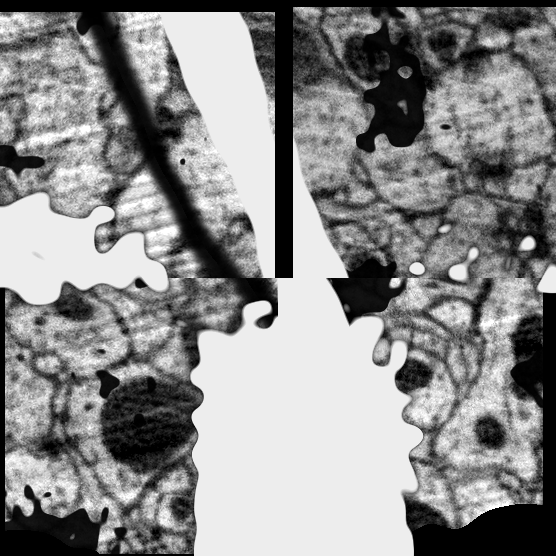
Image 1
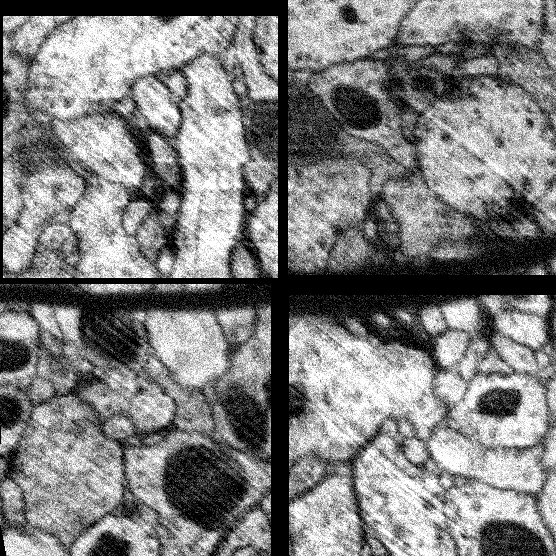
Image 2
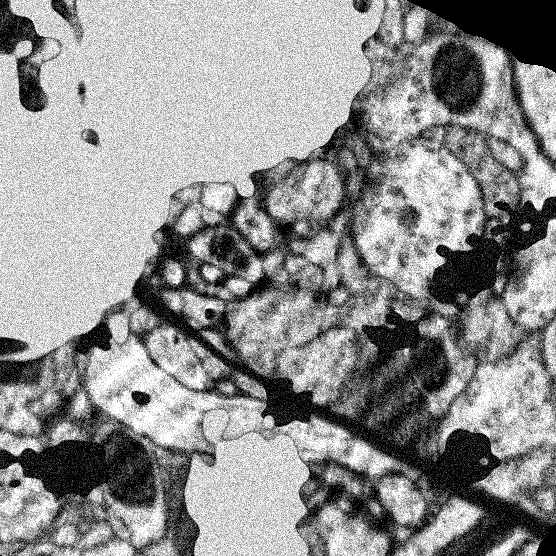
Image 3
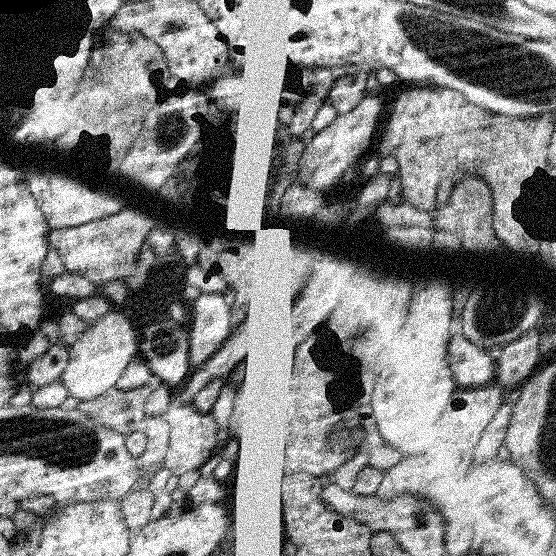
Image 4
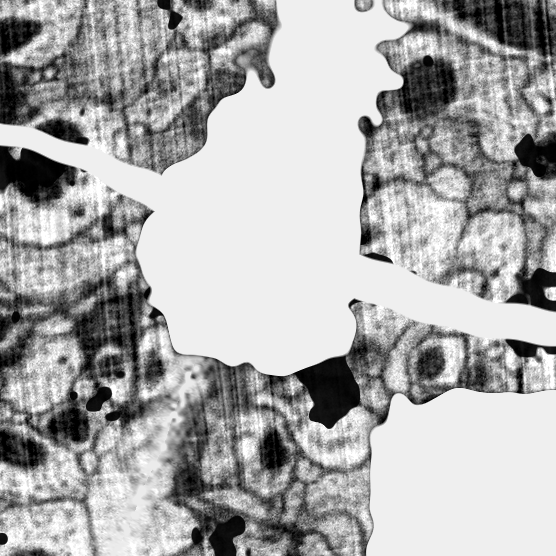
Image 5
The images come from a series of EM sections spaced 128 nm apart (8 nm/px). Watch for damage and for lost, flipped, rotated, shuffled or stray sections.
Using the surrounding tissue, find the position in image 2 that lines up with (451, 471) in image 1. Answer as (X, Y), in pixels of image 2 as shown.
(548, 494)

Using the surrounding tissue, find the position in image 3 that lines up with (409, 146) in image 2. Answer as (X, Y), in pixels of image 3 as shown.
(403, 296)

